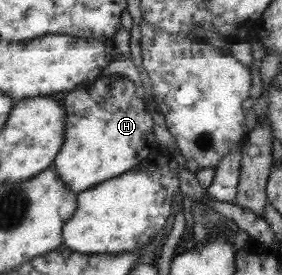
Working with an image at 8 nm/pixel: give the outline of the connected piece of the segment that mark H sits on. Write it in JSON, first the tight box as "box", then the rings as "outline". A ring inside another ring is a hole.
{"box":[51,75,155,195],"outline":[[[115,75],[100,76],[89,84],[81,84],[77,89],[68,92],[60,101],[66,109],[64,121],[64,145],[56,155],[51,169],[60,177],[61,183],[69,188],[75,195],[89,190],[93,186],[99,186],[111,178],[117,178],[132,167],[139,165],[147,153],[155,149],[155,137],[153,137],[153,121],[145,111],[143,97],[139,99],[135,95],[135,85],[124,78]]]}

